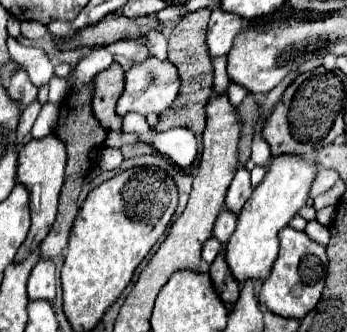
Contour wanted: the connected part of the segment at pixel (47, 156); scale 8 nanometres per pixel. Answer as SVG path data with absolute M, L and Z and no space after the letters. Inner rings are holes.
M48 134L40 140L30 140L24 144L18 152L18 182L24 184L30 190L30 212L32 212L32 226L28 232L28 238L20 246L16 254L16 262L22 262L32 248L36 248L48 234L50 226L54 224L56 218L56 208L58 208L58 194L64 182L64 166L66 166L66 150L64 142L56 138L56 134Z

